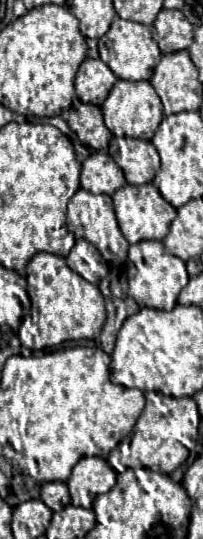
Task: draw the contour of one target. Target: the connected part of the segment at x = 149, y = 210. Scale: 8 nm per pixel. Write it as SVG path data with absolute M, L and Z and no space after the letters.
M127 184L113 194L113 204L119 228L125 240L129 242L129 247L141 240L163 240L177 214L177 210L159 194L159 190L153 184L141 184L141 186Z

